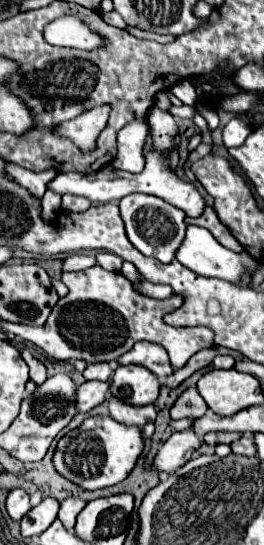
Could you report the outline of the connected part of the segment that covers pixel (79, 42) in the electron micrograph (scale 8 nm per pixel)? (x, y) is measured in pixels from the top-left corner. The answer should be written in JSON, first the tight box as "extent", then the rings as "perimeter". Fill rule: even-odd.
{"extent":[45,16,103,50],"perimeter":[[[63,16],[45,28],[45,40],[53,46],[67,46],[79,50],[93,50],[103,44],[101,36],[91,32],[79,18]]]}

